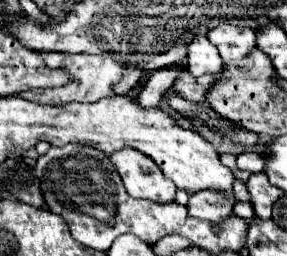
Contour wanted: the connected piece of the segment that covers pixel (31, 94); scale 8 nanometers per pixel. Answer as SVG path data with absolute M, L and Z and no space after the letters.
M69 54L65 56L65 60L61 62L61 68L65 72L69 72L71 82L57 86L57 88L49 88L49 90L29 90L23 92L23 98L33 100L35 104L47 104L47 106L61 106L61 104L69 104L69 102L97 102L101 98L113 96L113 84L117 84L123 76L123 66L113 62L111 56L91 56L91 54Z

